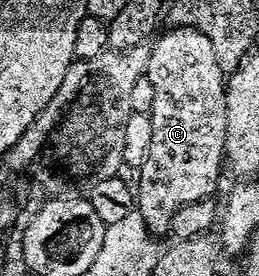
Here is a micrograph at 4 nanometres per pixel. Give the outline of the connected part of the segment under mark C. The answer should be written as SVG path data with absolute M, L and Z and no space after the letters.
M175 25L170 29L172 31L164 30L150 44L151 56L146 75L155 94L149 112L153 137L149 141L146 159L137 167L137 211L143 216L148 230L153 233L163 230L166 232L179 207L193 201L211 199L215 186L219 183L219 170L224 170L225 167L223 150L227 124L227 85L225 71L223 75L223 67L219 64L220 48L210 36L197 27Z

